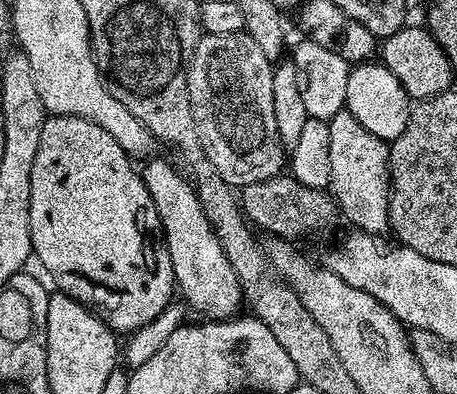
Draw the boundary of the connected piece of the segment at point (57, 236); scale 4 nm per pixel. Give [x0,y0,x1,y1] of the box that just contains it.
[30,115,176,334]

